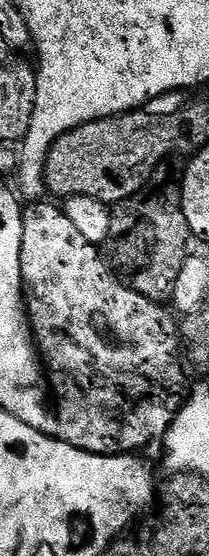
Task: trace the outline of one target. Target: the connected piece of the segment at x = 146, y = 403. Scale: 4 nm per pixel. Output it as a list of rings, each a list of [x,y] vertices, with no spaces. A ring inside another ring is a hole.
[[[32,203],[23,210],[22,219],[22,251],[20,252],[20,283],[24,295],[24,303],[28,315],[28,324],[32,327],[34,344],[38,350],[39,360],[46,370],[46,381],[52,384],[50,397],[56,400],[54,412],[56,414],[56,427],[61,441],[70,443],[87,453],[97,453],[103,457],[114,457],[117,455],[132,455],[143,445],[151,441],[159,442],[168,428],[174,423],[181,405],[186,400],[186,389],[184,393],[184,369],[182,364],[182,342],[178,336],[178,321],[171,312],[167,313],[165,306],[158,301],[146,299],[144,295],[138,295],[136,291],[128,288],[104,260],[101,250],[94,246],[82,236],[70,223],[70,219],[64,214],[63,208],[56,205],[40,205],[44,203]]]

